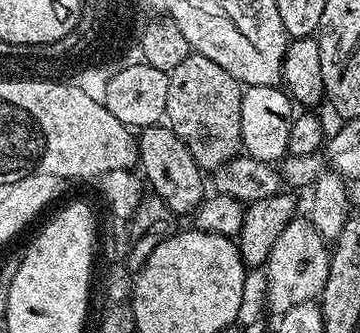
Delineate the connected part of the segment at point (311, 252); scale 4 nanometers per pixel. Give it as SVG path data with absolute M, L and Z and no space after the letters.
M295 217L291 223L284 225L284 233L276 237L272 253L264 264L266 271L266 303L280 317L301 303L309 303L321 296L330 272L331 248L324 237L317 232L316 226L309 218Z

